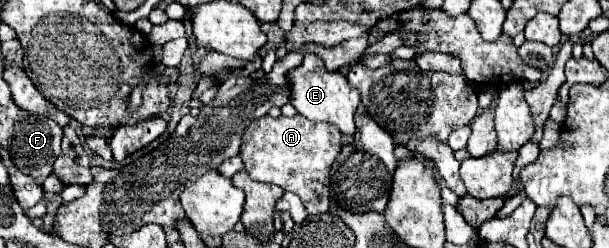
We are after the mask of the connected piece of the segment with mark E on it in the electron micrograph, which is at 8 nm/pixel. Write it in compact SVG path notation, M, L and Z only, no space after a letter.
M308 53L304 63L288 75L292 77L292 105L300 115L312 121L332 123L340 129L342 135L354 135L354 113L360 105L360 93L350 89L346 77L342 77L338 71L328 73L324 63L312 53Z

